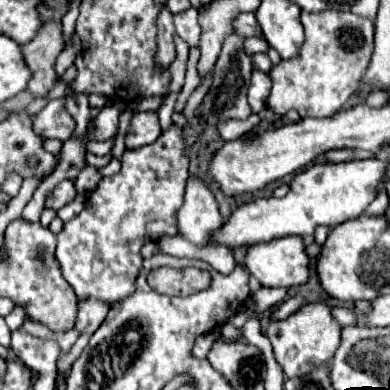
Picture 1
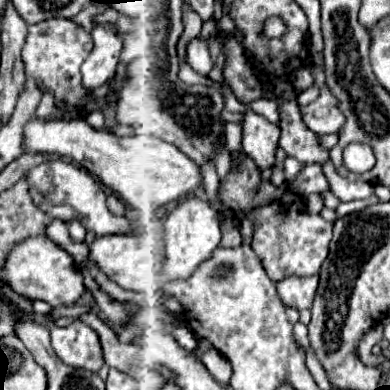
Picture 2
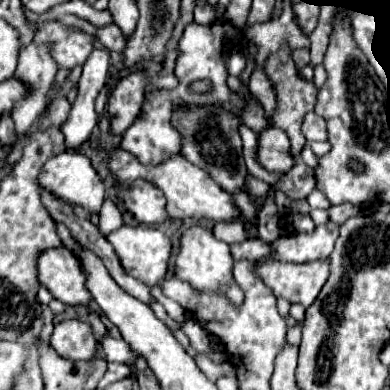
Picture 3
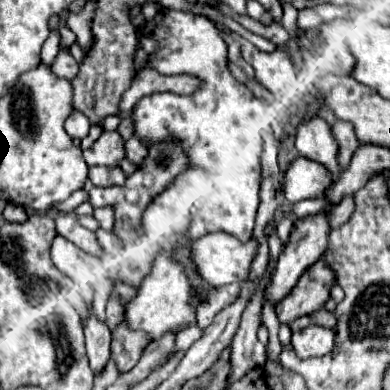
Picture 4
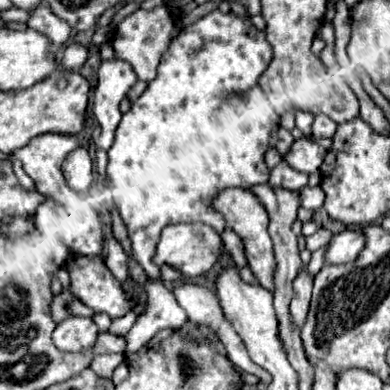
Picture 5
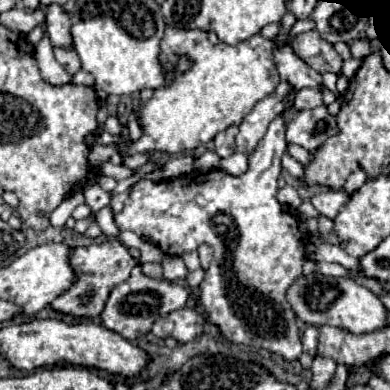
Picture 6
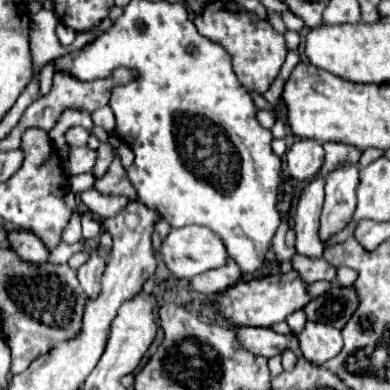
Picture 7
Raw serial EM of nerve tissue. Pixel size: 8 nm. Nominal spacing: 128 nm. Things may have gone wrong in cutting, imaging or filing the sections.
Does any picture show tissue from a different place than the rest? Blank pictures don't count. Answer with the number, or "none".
6

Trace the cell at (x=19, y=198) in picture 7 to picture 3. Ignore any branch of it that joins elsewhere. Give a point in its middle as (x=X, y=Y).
(x=364, y=128)

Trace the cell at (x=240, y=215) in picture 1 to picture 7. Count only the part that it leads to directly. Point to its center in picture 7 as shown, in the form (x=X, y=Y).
(x=305, y=157)

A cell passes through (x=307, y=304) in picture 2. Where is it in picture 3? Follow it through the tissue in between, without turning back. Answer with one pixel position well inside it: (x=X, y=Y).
(x=298, y=282)

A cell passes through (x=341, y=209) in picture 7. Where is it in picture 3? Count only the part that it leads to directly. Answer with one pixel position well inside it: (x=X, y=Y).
(x=180, y=378)

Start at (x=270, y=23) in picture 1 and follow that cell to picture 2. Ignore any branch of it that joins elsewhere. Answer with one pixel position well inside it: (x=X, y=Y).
(x=99, y=67)

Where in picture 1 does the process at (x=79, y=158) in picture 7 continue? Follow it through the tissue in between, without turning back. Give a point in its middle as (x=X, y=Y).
(x=143, y=129)

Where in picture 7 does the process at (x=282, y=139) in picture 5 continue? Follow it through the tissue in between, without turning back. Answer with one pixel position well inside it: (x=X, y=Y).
(x=104, y=155)

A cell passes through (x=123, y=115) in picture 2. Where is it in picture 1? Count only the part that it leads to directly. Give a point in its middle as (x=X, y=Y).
(x=259, y=85)

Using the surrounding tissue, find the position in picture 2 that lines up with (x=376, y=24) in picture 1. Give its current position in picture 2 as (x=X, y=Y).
(x=13, y=30)

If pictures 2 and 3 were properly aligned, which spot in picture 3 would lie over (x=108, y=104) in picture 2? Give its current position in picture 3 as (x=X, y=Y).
(x=108, y=98)

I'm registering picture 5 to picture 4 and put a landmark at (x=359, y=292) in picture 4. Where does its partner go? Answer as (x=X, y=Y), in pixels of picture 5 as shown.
(x=29, y=282)

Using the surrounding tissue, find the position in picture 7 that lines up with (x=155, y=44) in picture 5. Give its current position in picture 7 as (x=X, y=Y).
(x=228, y=40)

